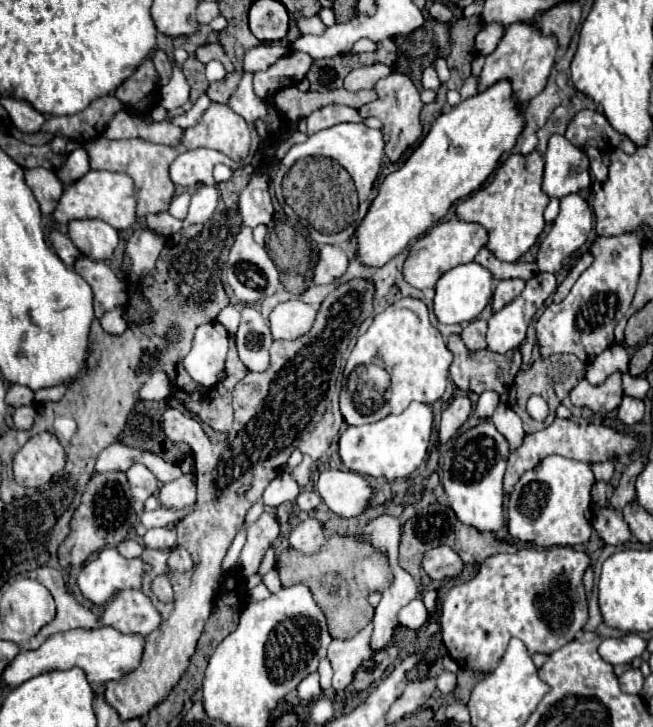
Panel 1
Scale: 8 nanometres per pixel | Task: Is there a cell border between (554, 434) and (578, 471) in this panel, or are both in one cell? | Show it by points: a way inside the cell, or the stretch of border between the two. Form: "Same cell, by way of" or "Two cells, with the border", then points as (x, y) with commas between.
Two cells, with the border (509, 494), (512, 493), (523, 473), (537, 467), (549, 455), (560, 455), (561, 457), (568, 457), (591, 464)

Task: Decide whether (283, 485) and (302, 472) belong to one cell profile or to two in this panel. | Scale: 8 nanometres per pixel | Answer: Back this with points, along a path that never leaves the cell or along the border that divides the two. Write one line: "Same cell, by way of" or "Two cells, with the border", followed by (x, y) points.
Two cells, with the border (289, 471), (291, 477), (293, 477), (293, 479), (297, 482), (297, 485), (299, 485), (299, 487), (302, 488)

